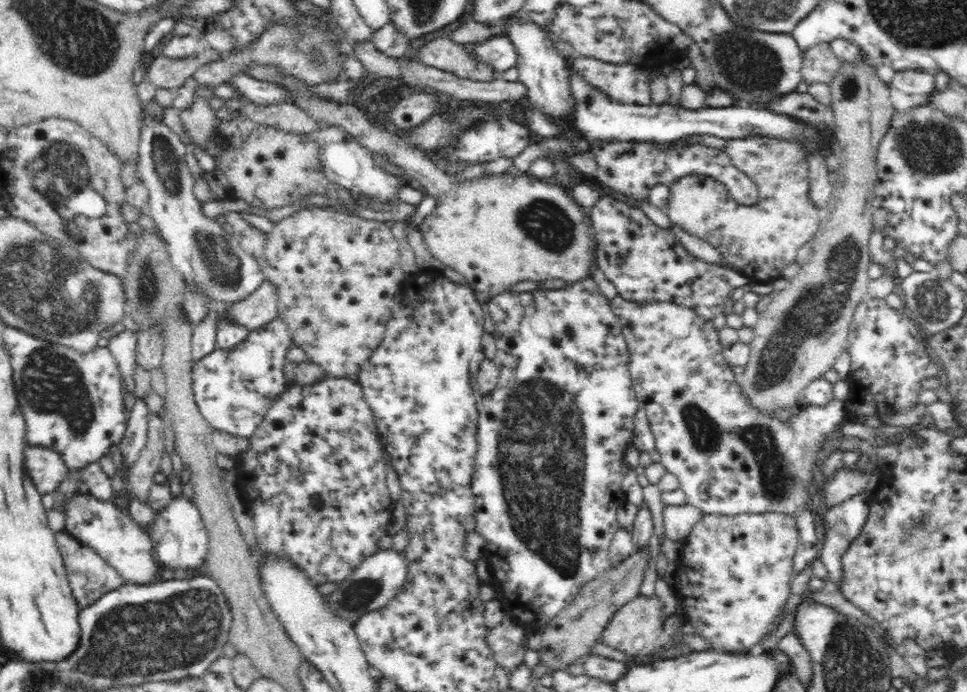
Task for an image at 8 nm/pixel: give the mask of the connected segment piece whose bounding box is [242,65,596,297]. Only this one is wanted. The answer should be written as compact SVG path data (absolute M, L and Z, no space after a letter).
M254 65L246 69L245 73L262 82L275 82L283 86L285 92L291 96L291 102L300 107L312 120L326 127L338 127L351 134L358 144L365 146L373 154L384 156L410 176L413 184L417 185L426 195L437 200L434 212L424 219L418 231L422 233L427 250L440 260L443 266L448 266L462 274L467 284L478 292L486 292L490 297L496 296L510 289L517 282L544 282L552 278L560 278L568 284L580 282L590 277L590 270L594 264L595 240L592 236L590 220L580 211L578 204L560 186L546 184L536 180L528 174L511 176L505 172L500 175L480 176L470 181L460 183L446 172L438 169L429 159L429 155L414 149L408 141L404 141L399 133L390 133L390 128L380 128L374 125L358 107L350 103L326 99L310 93L310 85L286 73L282 73L274 65Z

